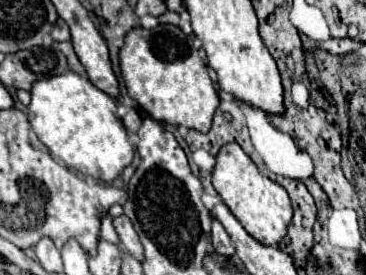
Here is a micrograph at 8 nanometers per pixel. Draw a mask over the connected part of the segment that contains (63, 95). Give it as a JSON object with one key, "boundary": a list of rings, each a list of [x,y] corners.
{"boundary":[[[68,71],[62,75],[54,75],[54,77],[36,81],[36,85],[32,85],[32,89],[30,89],[30,95],[32,95],[32,101],[28,105],[30,127],[38,135],[38,139],[48,147],[48,151],[52,153],[52,157],[56,161],[64,163],[66,167],[78,171],[84,177],[92,177],[92,179],[104,181],[104,183],[114,181],[122,173],[122,169],[132,163],[134,147],[130,145],[126,129],[124,129],[120,117],[116,115],[116,101],[110,95],[106,95],[104,91],[96,89],[88,79],[82,79],[80,75]]]}

